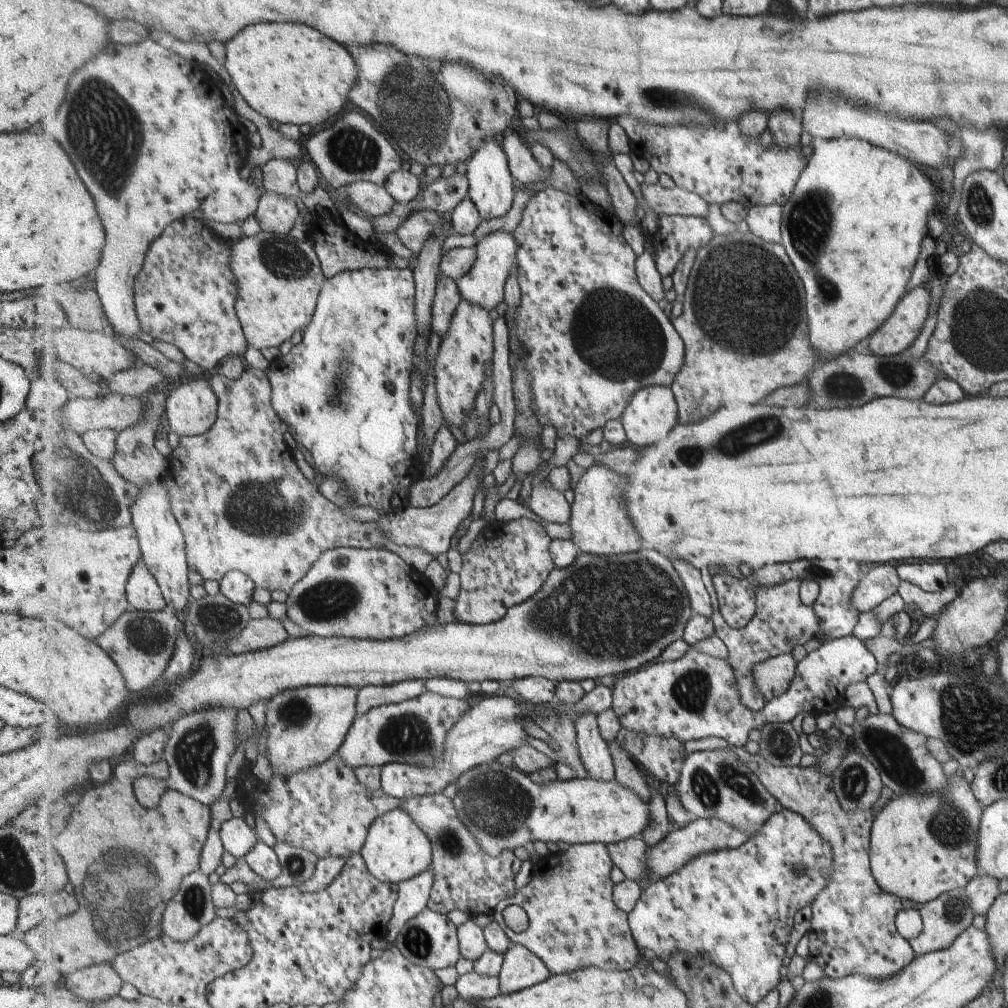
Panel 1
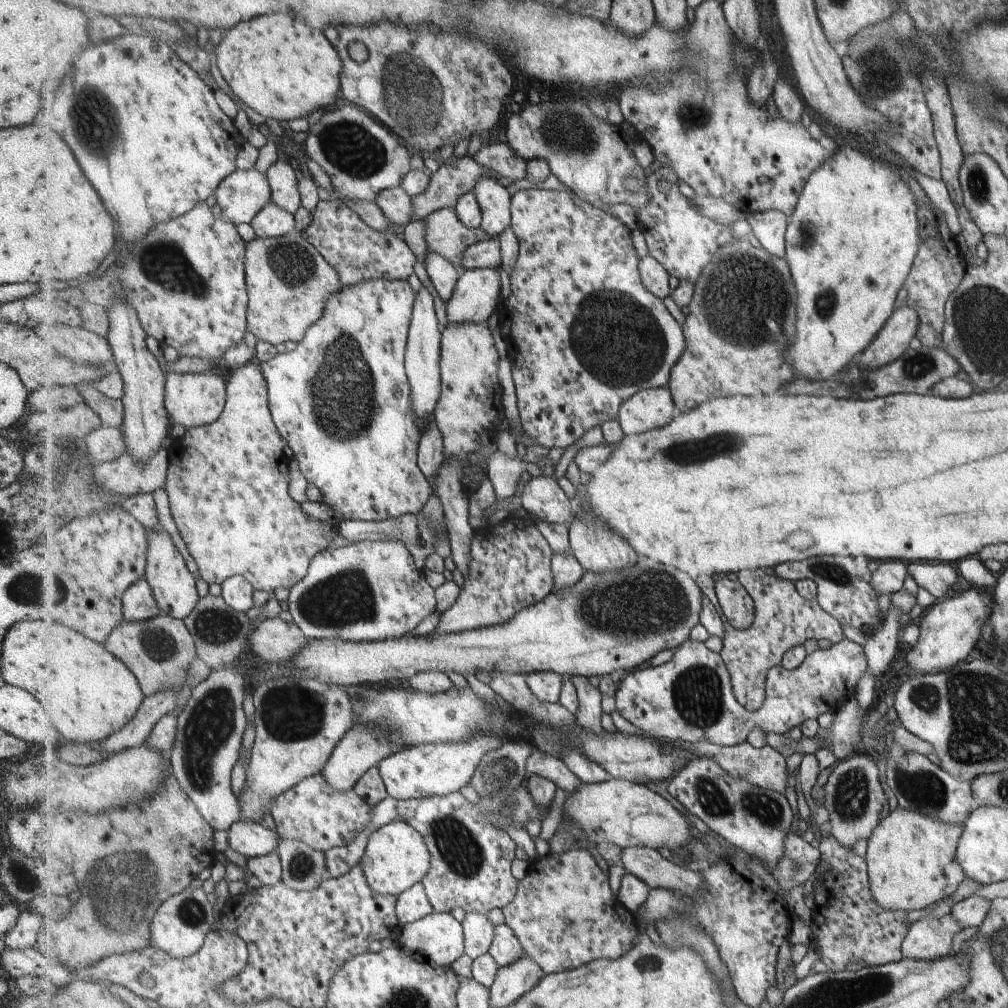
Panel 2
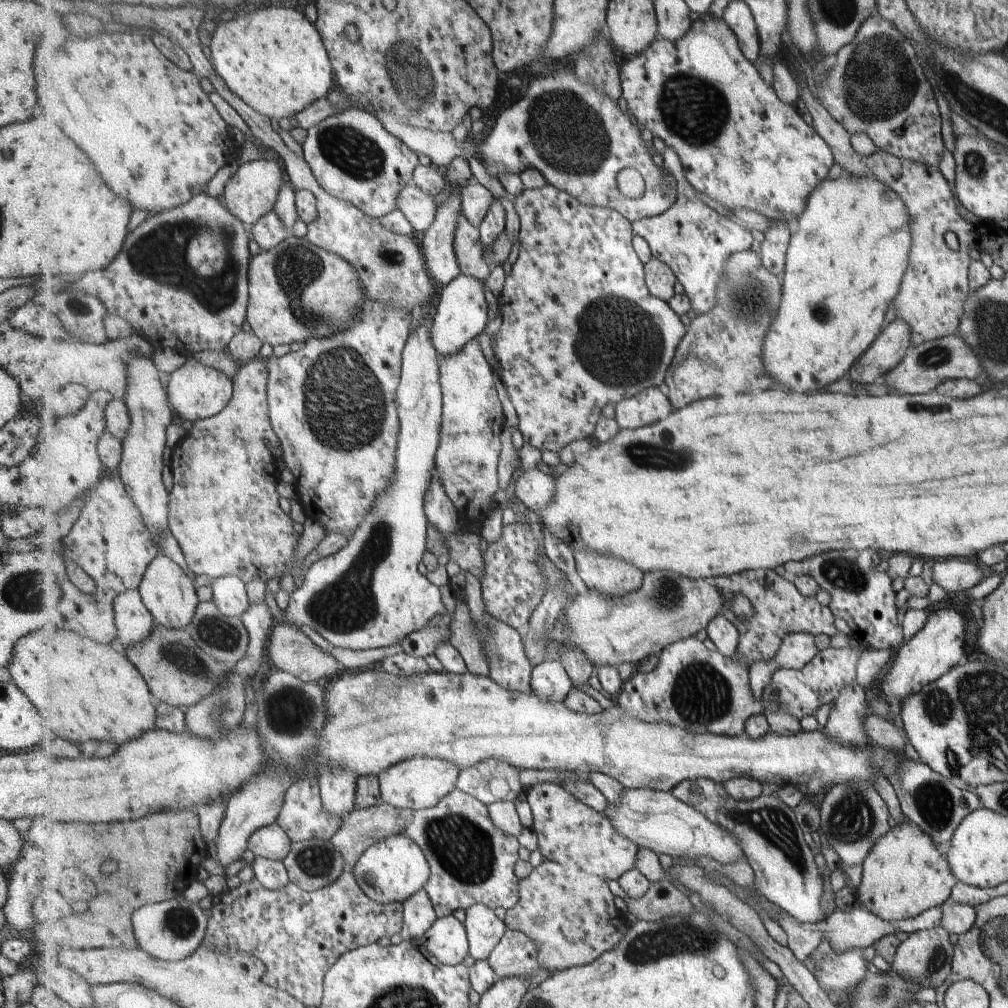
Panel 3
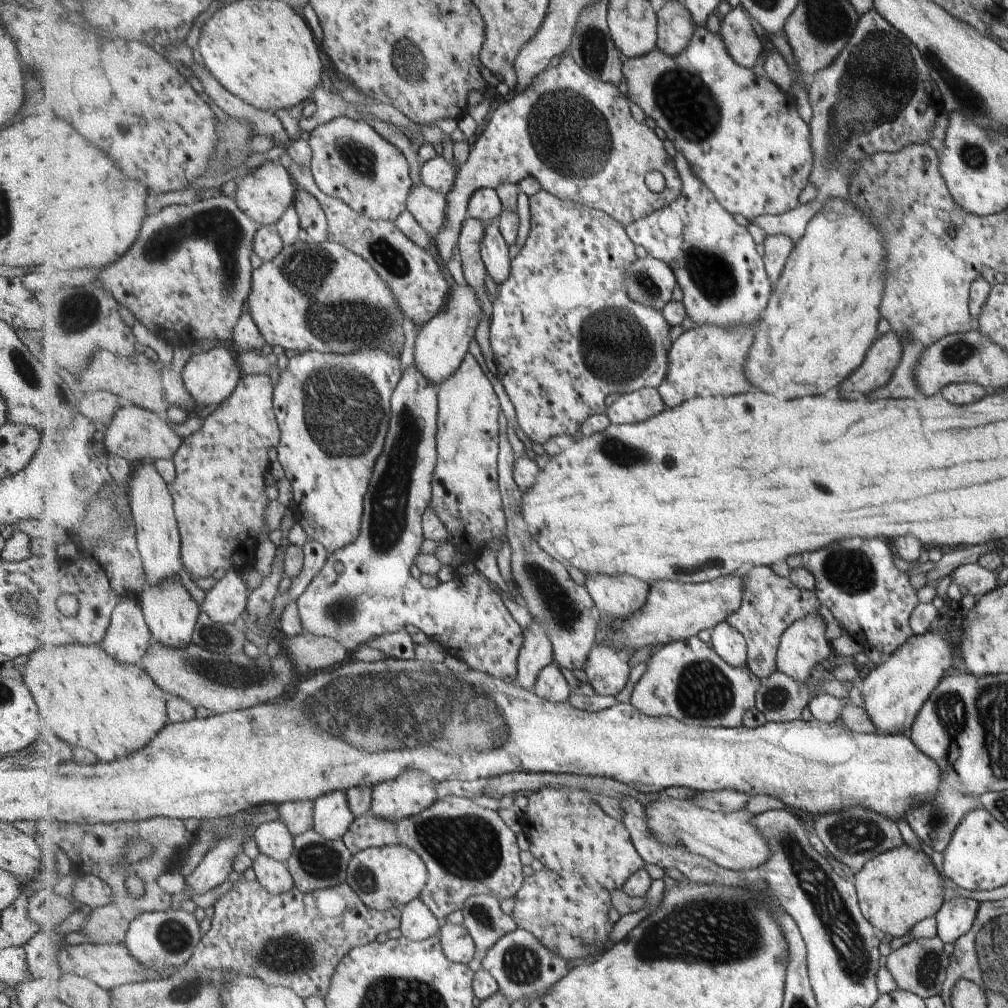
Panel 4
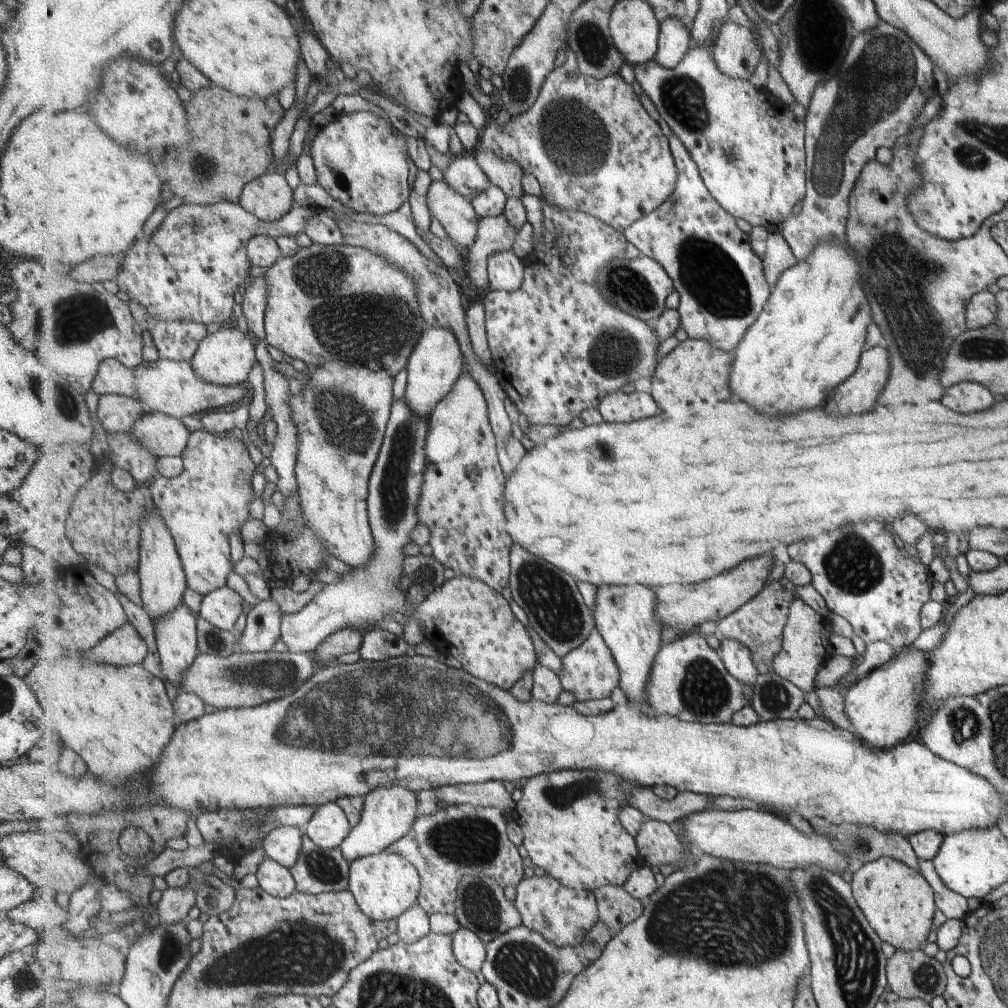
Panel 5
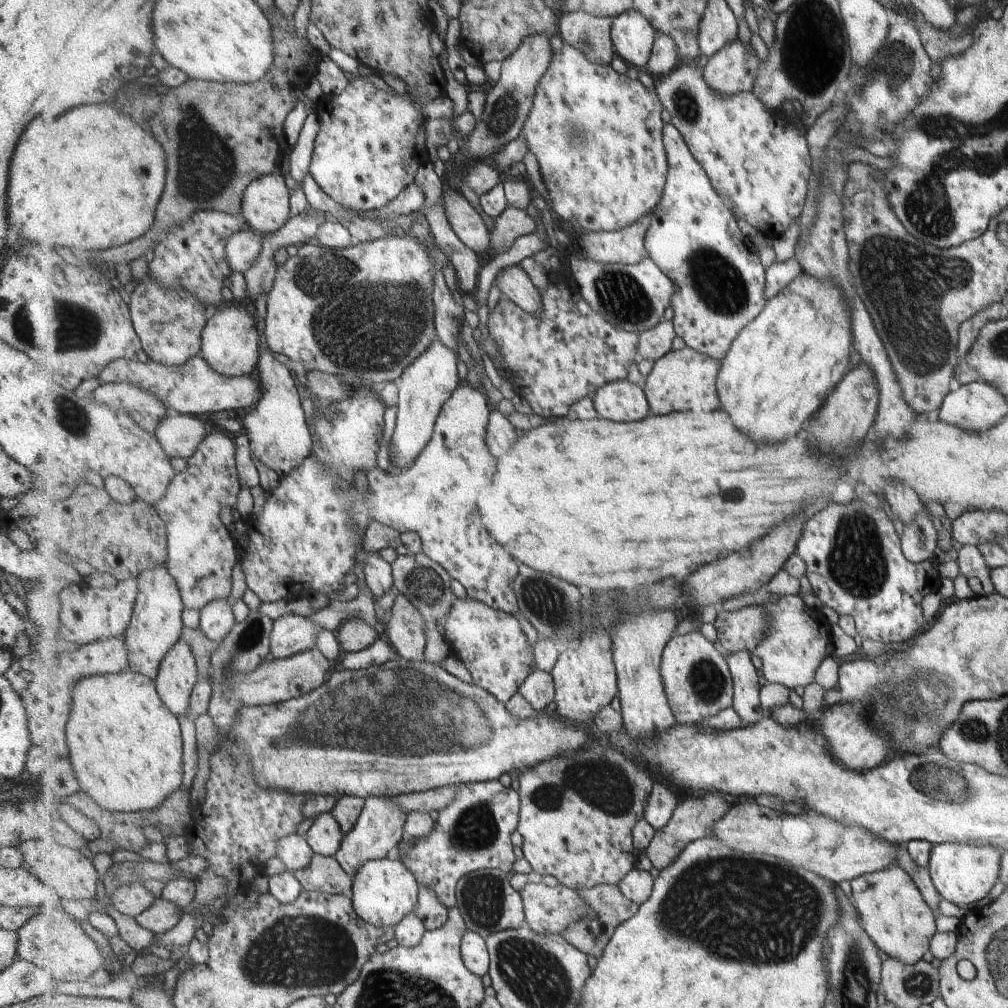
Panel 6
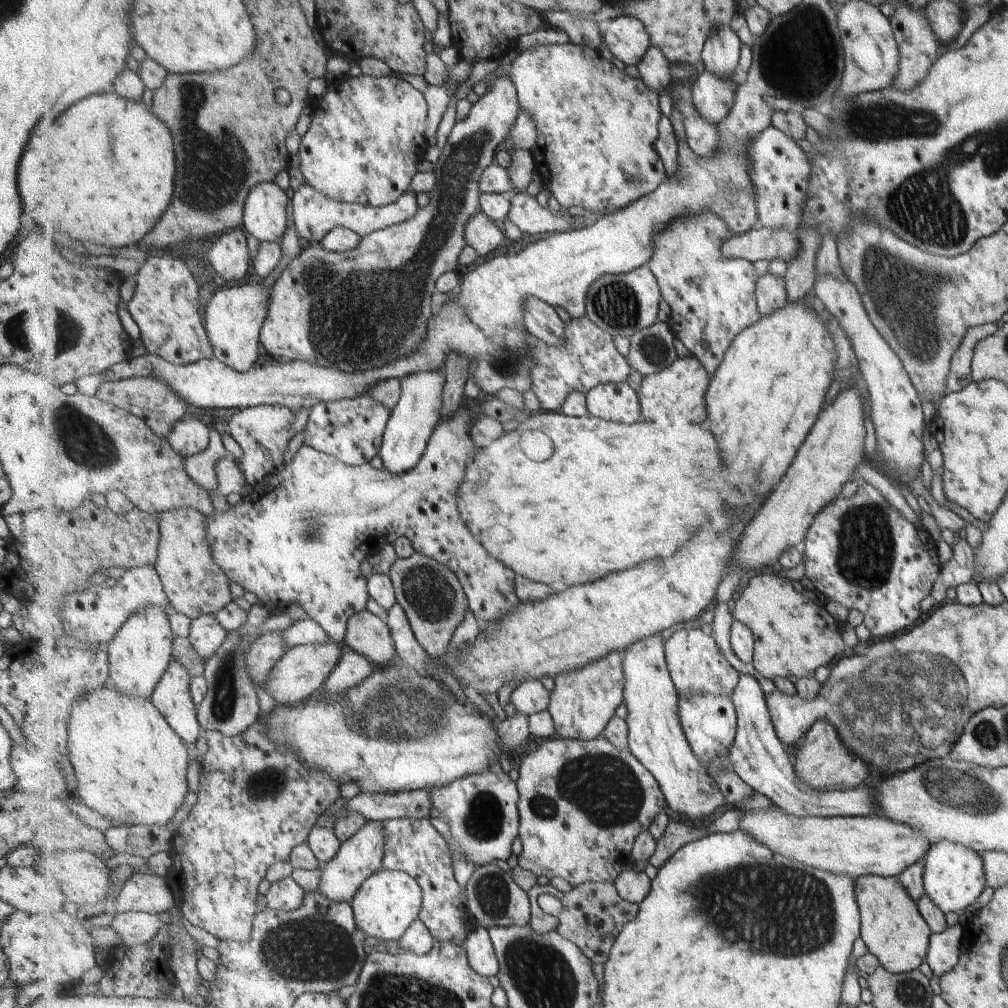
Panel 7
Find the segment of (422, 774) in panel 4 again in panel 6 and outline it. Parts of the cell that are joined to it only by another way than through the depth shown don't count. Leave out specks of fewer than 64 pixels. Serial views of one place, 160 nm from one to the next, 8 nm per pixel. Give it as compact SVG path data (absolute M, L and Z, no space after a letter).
M370 796L366 798L366 805L355 825L345 834L341 848L337 851L336 859L340 865L354 878L357 869L370 860L382 859L395 852L401 844L406 832L408 812L392 799L392 797Z

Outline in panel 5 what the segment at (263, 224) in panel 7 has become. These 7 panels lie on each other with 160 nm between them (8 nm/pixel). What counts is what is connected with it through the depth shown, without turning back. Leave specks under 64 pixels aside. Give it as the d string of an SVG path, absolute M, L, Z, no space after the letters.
M273 169L252 181L241 198L241 207L264 222L281 221L294 206L293 188L283 172Z

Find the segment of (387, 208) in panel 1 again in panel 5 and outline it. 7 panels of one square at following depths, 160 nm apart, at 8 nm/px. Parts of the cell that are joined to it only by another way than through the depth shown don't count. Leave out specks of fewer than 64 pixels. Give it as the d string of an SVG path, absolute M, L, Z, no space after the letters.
M447 180L432 182L427 205L450 238L465 251L471 248L479 234L481 218L472 200L461 196Z

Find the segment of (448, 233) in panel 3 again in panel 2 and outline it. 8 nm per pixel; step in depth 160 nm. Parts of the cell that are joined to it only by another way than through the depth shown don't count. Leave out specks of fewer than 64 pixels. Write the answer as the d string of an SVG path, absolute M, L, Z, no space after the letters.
M432 251L428 253L426 264L428 276L431 278L439 297L446 305L454 296L455 287L462 272L458 270L454 263L448 261L439 253L433 253Z

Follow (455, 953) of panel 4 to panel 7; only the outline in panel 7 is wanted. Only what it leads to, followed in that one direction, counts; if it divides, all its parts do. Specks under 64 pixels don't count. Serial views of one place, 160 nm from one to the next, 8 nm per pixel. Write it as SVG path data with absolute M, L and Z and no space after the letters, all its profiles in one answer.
M475 926L468 932L464 940L464 946L468 952L470 965L484 978L498 976L500 960L496 953L490 931Z

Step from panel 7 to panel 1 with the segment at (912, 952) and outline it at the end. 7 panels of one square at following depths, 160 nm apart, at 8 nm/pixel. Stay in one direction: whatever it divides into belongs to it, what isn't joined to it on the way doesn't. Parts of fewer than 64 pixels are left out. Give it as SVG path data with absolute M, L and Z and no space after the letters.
M960 771L954 778L946 776L946 796L943 793L896 794L886 802L874 820L870 846L870 863L874 877L889 894L921 905L938 897L942 892L954 888L964 888L965 884L977 875L976 841L983 806L975 798L970 784L963 779Z

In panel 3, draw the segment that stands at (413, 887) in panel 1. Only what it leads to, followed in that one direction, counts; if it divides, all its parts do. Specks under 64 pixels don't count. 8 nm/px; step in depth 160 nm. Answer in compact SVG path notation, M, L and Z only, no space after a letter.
M425 888L410 896L404 904L403 940L421 942L424 934L438 919L431 897Z

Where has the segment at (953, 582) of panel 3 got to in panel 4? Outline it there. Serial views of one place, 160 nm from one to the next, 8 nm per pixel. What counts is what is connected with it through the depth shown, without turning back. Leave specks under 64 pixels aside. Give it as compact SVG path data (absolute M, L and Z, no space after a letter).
M979 563L962 564L950 572L950 580L958 588L973 597L975 594L981 596L989 593L997 585L996 575L986 567L979 566Z

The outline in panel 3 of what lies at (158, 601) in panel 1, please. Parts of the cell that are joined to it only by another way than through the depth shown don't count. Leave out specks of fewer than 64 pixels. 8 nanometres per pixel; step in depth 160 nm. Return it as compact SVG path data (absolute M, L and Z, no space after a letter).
M140 589L125 590L115 599L115 622L119 629L115 646L123 652L127 647L146 639L157 624L142 599Z

